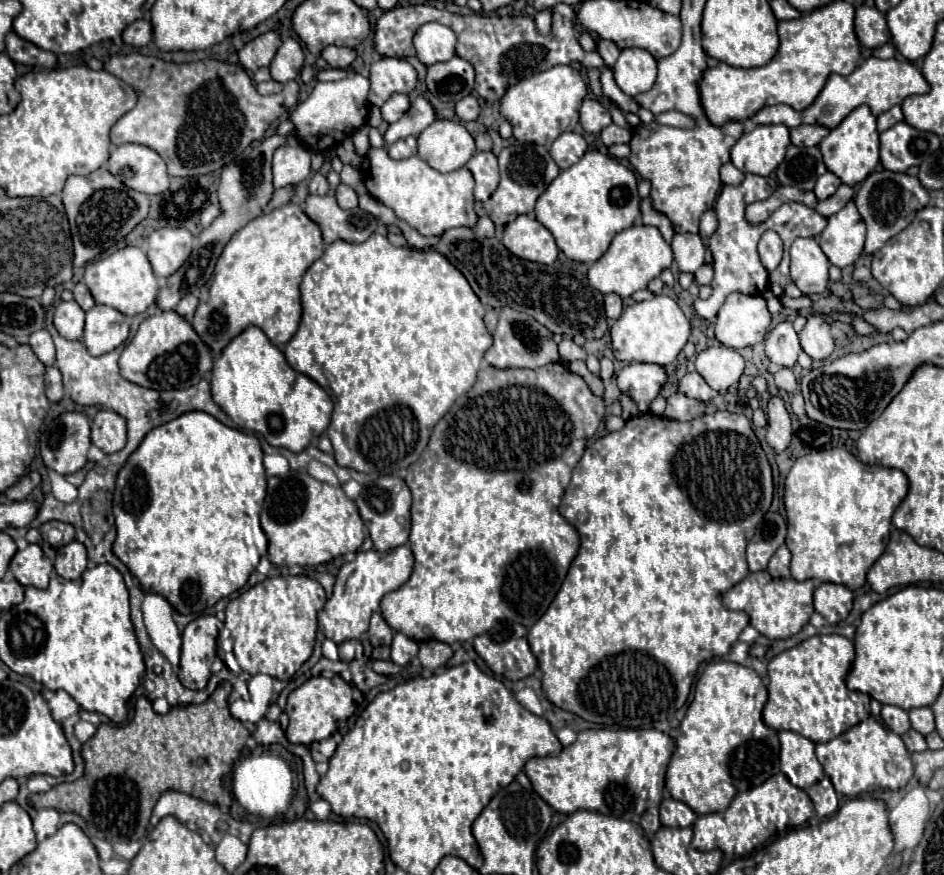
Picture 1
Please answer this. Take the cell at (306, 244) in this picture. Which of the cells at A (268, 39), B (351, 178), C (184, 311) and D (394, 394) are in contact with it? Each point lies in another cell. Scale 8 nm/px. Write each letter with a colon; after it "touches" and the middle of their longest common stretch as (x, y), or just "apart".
A: apart
B: apart
C: touches (196, 308)
D: touches (300, 298)

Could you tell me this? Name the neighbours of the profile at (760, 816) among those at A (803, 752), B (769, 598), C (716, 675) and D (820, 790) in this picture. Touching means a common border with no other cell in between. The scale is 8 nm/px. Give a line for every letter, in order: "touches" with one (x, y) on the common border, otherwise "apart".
A: touches (791, 782)
B: apart
C: touches (737, 793)
D: touches (811, 801)

